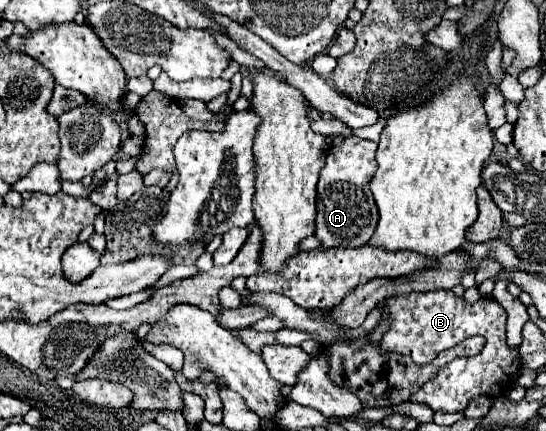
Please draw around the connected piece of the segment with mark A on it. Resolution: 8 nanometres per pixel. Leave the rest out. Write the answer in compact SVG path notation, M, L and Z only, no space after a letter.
M357 136L345 138L343 144L329 150L317 184L315 236L321 242L321 250L329 250L331 246L365 246L373 236L379 214L367 184L377 170L375 150L375 142Z

